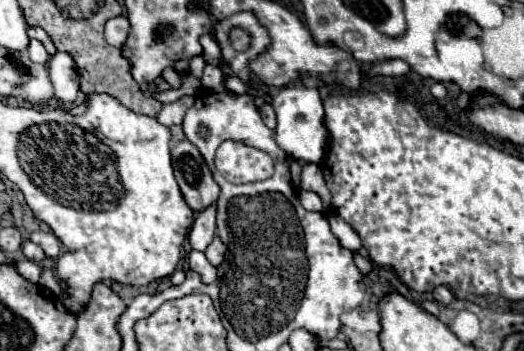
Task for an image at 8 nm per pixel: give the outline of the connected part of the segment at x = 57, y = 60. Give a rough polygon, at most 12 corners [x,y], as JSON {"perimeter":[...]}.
{"perimeter":[[57,53],[49,61],[55,97],[65,105],[79,99],[73,57]]}

